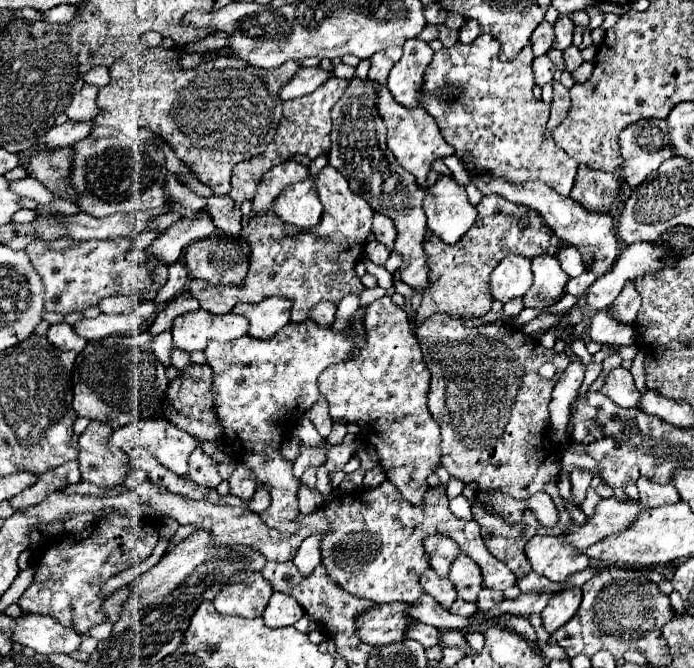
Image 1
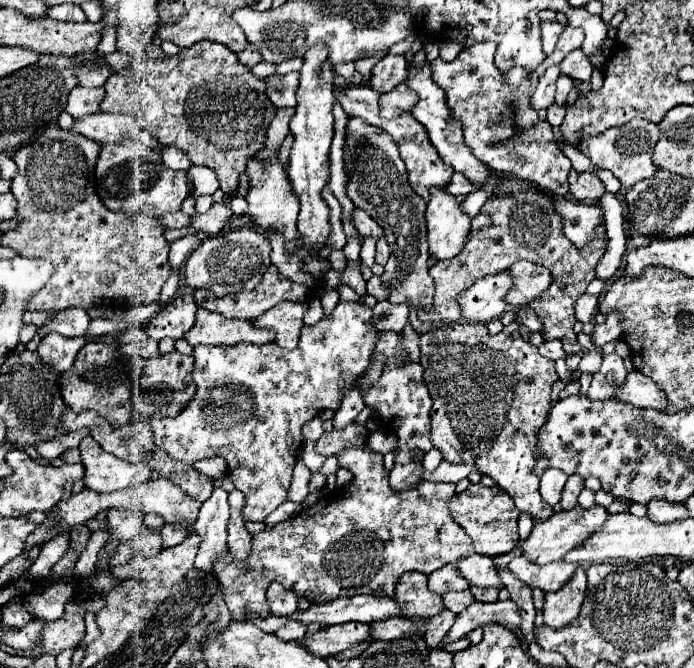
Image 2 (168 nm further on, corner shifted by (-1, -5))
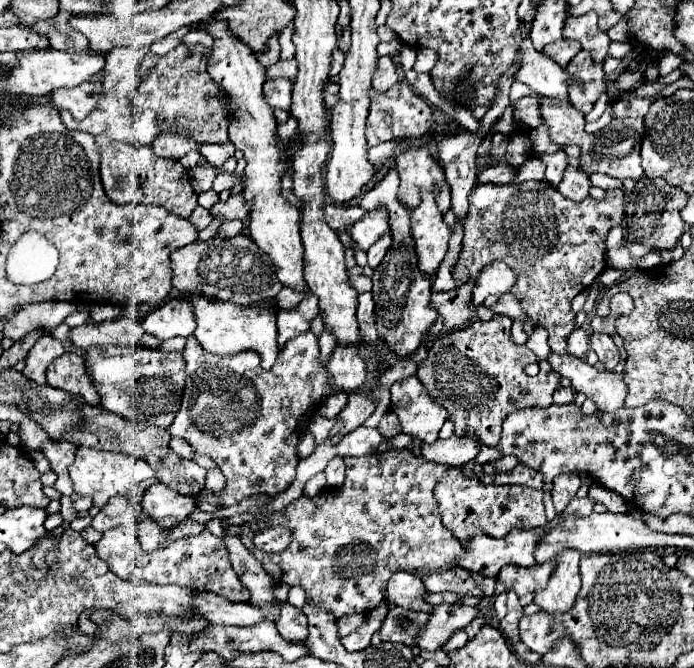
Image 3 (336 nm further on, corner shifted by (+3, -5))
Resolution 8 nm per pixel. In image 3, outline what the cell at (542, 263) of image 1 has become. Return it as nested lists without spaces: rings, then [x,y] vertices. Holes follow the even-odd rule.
[[[493,261],[485,265],[473,287],[473,303],[481,305],[489,295],[509,293],[515,281],[517,281],[517,275],[511,273],[511,269],[503,261]]]

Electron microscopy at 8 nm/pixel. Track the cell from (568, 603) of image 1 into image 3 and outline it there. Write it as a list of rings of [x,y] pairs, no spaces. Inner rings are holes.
[[[575,549],[559,551],[555,557],[555,569],[547,587],[535,591],[535,603],[549,613],[563,613],[573,607],[577,593],[581,589],[579,577],[579,557],[581,553]]]

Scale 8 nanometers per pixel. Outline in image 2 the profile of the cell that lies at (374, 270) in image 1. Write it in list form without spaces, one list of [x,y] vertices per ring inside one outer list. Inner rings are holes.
[[[367,237],[361,245],[361,263],[367,267],[371,267],[375,263],[375,243],[377,241],[373,237]]]

